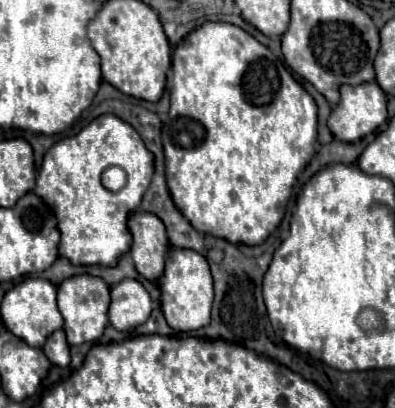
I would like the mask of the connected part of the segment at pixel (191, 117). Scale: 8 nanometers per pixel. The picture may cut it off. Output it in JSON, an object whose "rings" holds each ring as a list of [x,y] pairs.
{"rings":[[[203,23],[199,29],[191,31],[173,51],[173,85],[171,85],[171,109],[167,123],[163,125],[163,149],[167,159],[167,187],[175,207],[181,215],[201,233],[221,237],[235,245],[261,245],[281,223],[285,215],[287,201],[291,197],[293,185],[297,175],[307,167],[311,157],[315,155],[315,141],[317,141],[317,105],[313,97],[291,77],[291,73],[283,67],[283,63],[257,39],[253,39],[243,29],[229,25],[229,23]]]}

